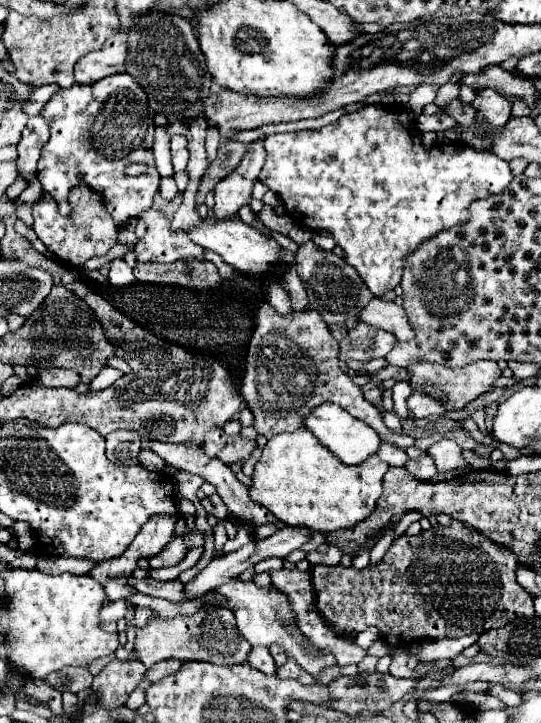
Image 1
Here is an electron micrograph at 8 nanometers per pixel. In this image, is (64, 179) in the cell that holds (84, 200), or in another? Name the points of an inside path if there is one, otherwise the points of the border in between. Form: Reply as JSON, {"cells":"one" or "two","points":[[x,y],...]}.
{"cells":"two","points":[[71,215],[72,206],[70,205],[69,194],[76,187],[86,186],[89,190],[97,191],[102,196],[103,206]]}

